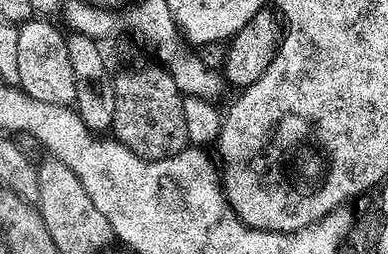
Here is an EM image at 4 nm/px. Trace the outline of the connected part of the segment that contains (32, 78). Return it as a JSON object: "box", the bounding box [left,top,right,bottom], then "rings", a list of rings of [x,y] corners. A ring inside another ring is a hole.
{"box":[18,16,75,106],"rings":[[[35,16],[32,22],[24,21],[18,27],[18,32],[18,85],[29,97],[41,100],[45,104],[71,106],[75,100],[75,65],[69,60],[69,48],[64,32],[59,31],[51,20],[44,20],[39,16]]]}

